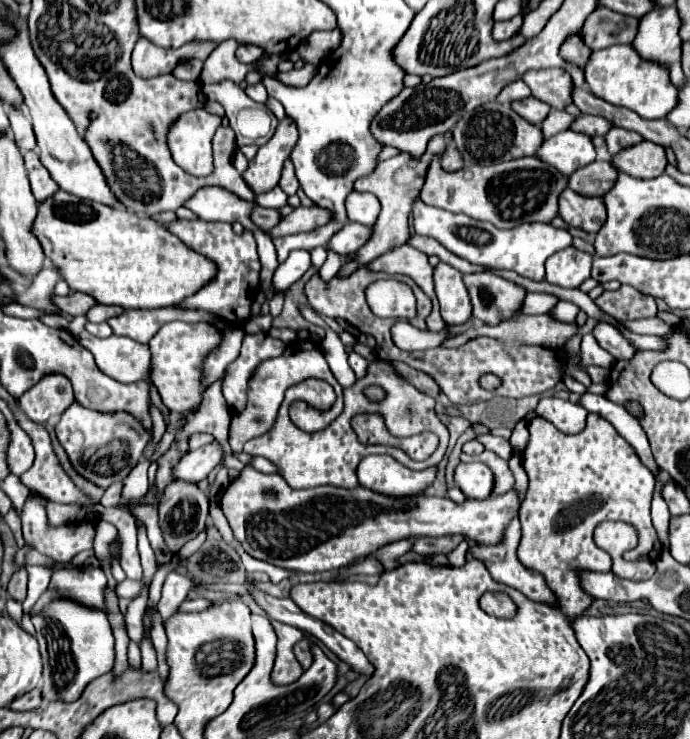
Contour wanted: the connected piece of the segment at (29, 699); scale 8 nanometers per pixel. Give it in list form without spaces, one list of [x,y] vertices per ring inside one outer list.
[[[36,688],[36,690],[20,694],[16,700],[12,700],[10,706],[14,710],[34,710],[40,706],[40,702],[42,702],[42,694],[40,694],[40,688]]]

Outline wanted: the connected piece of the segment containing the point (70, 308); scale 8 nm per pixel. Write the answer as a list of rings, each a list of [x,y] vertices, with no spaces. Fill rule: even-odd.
[[[72,292],[70,296],[66,297],[53,294],[52,301],[60,309],[63,309],[64,312],[75,316],[85,315],[86,312],[88,312],[88,308],[90,308],[92,304],[96,304],[94,298],[90,298],[90,296],[82,294],[82,292]]]

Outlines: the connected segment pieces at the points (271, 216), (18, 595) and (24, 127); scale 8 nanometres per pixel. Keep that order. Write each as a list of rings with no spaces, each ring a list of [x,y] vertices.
[[[254,206],[252,214],[250,214],[250,220],[252,220],[260,230],[266,230],[266,228],[272,228],[274,224],[278,224],[280,214],[278,214],[278,210],[272,210],[272,208]]]
[[[20,570],[20,572],[14,572],[14,576],[10,578],[8,582],[8,594],[22,602],[26,598],[26,584],[28,584],[28,572],[26,570]]]
[[[10,106],[8,110],[10,124],[14,133],[15,143],[22,154],[36,148],[36,138],[29,117],[23,111],[22,107]]]

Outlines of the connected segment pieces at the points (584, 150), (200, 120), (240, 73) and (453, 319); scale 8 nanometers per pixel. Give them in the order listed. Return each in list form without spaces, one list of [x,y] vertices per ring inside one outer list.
[[[564,130],[544,140],[536,152],[536,158],[554,166],[562,176],[570,176],[576,168],[594,162],[596,150],[590,136]]]
[[[194,108],[184,112],[168,128],[166,142],[172,158],[190,174],[208,176],[212,172],[212,146],[210,140],[220,126],[222,118]]]
[[[224,40],[214,54],[204,62],[202,70],[202,80],[208,84],[218,84],[222,80],[232,80],[232,82],[242,82],[246,72],[252,70],[250,64],[240,64],[234,56],[238,48],[236,40]]]
[[[438,262],[434,268],[434,290],[440,302],[442,320],[448,326],[460,326],[470,320],[470,298],[462,282],[462,274],[450,264]]]

